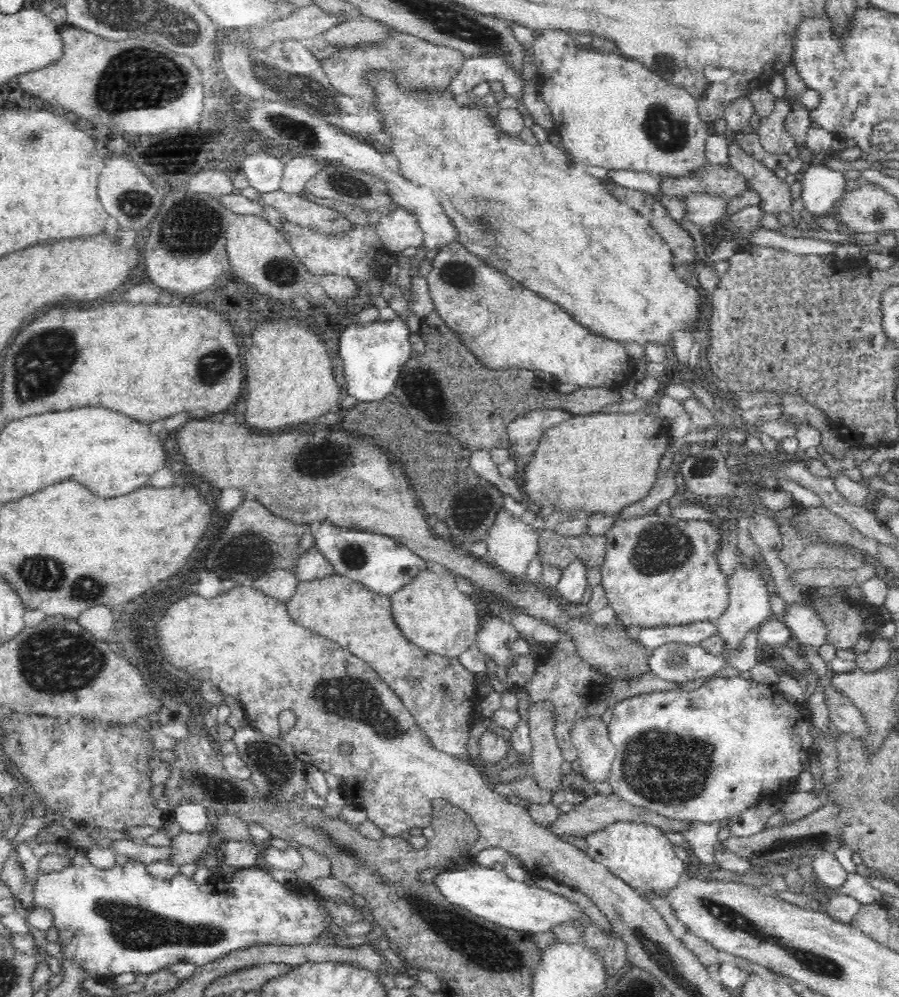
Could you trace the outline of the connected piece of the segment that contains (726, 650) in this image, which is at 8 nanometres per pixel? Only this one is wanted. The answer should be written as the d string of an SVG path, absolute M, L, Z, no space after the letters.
M746 559L742 564L742 568L736 570L732 580L728 582L730 589L728 608L715 621L723 642L721 658L732 658L734 654L742 652L744 640L750 634L750 630L764 623L764 620L768 620L768 616L773 614L772 607L770 606L770 594L766 591L765 583L766 579L764 579L763 573L758 571L756 567L753 567Z

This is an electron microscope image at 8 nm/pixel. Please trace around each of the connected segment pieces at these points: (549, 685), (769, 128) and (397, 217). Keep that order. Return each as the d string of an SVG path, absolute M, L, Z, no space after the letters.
M574 637L561 638L552 645L548 658L544 658L542 664L535 666L533 677L521 686L522 693L528 697L529 708L540 703L550 703L554 707L555 735L563 761L570 763L579 759L572 734L581 721L589 717L602 719L605 712L613 711L617 704L626 698L659 691L667 692L676 687L676 683L666 682L650 670L640 673L638 678L611 678L610 673L598 672L594 665L580 657L578 645L574 644Z
M776 98L774 112L760 119L759 142L768 154L788 154L797 146L786 129L786 116L789 110L788 100Z
M401 207L383 214L376 223L376 230L380 242L396 254L405 248L420 247L424 239L424 232L415 215Z

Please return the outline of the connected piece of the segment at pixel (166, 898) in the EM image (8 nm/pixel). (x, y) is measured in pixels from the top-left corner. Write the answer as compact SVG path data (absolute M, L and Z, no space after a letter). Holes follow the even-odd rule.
M30 839L15 848L18 864L22 867L25 880L31 884L32 909L41 908L52 913L52 926L58 930L57 953L76 965L96 981L125 974L126 972L150 975L177 962L193 962L205 966L231 950L250 945L309 945L316 943L316 936L326 930L324 914L330 912L334 922L341 928L360 920L354 908L346 904L330 904L314 896L296 896L288 888L278 884L271 873L262 872L262 867L242 868L232 880L232 888L226 894L204 894L198 890L192 877L178 874L171 879L158 879L148 874L146 864L130 859L120 867L102 870L94 866L86 851L76 847L68 839L56 842L39 842ZM50 853L66 853L72 857L72 864L62 872L48 874L40 870L40 858Z

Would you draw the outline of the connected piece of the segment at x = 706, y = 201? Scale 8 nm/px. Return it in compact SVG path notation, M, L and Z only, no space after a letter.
M692 194L686 202L686 222L696 227L714 225L726 215L726 207L727 203L708 197L707 194Z

